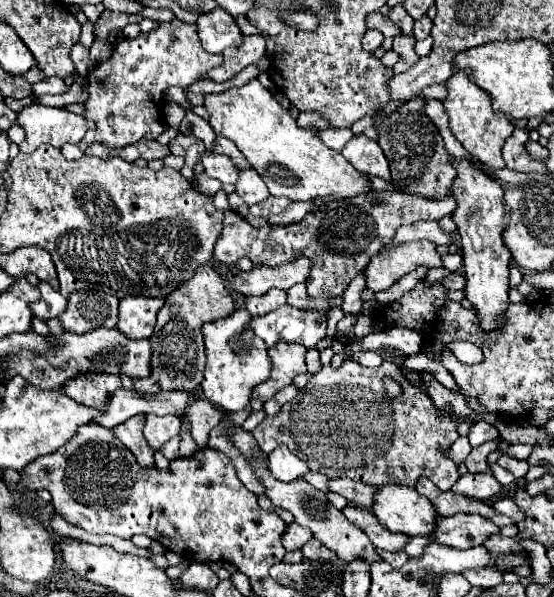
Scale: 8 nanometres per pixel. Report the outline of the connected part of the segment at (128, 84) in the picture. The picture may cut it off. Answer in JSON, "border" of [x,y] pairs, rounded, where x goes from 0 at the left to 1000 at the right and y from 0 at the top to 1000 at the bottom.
{"border":[[[310,34],[310,37],[292,37],[278,54],[271,57],[253,57],[245,64],[220,64],[206,74],[202,80],[202,94],[184,104],[173,107],[159,131],[155,131],[155,147],[159,147],[159,168],[152,171],[152,198],[170,204],[173,218],[170,218],[170,235],[177,238],[191,238],[195,245],[231,245],[242,241],[256,231],[282,231],[289,228],[296,218],[303,218],[303,211],[296,208],[296,201],[289,198],[292,191],[292,161],[307,144],[325,144],[325,147],[339,147],[347,137],[357,134],[357,127],[365,127],[372,117],[383,117],[390,111],[401,107],[401,90],[379,90],[365,80],[361,64],[357,64],[357,47],[354,40],[336,40],[325,34]]]}

